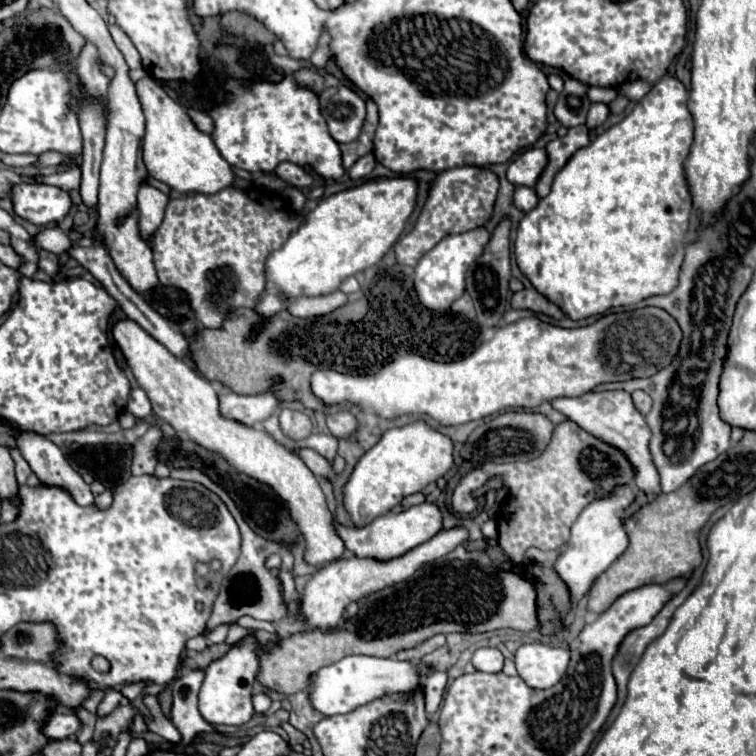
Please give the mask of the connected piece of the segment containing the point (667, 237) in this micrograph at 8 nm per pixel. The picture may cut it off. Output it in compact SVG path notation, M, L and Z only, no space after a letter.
M672 75L662 77L620 123L572 155L554 177L550 195L540 199L520 221L514 241L520 271L570 319L602 315L610 307L634 305L654 295L666 295L676 287L684 261L684 237L694 211L682 167L694 133L686 101L686 87Z

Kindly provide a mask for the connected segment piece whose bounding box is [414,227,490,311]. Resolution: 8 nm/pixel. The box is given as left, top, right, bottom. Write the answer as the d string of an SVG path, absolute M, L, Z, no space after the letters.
M478 227L462 235L448 235L434 249L430 249L414 267L414 291L420 303L432 311L448 311L450 305L464 295L466 271L482 255L488 239L490 233L484 227Z

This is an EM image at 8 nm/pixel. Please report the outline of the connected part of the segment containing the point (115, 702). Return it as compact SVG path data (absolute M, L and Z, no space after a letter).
M113 689L105 691L104 703L100 703L100 707L98 707L98 715L104 717L104 715L112 713L119 706L122 697L120 691Z

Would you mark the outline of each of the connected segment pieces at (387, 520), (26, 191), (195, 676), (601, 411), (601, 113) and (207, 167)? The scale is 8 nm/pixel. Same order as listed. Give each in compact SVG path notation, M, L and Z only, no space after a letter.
M422 503L416 507L410 507L402 513L386 513L376 517L370 525L366 527L342 527L336 523L338 535L344 539L346 549L350 549L356 557L366 557L366 559L376 559L376 561L390 561L396 559L410 549L418 547L420 543L432 539L442 525L440 511L434 503Z
M40 183L12 185L10 199L14 205L14 213L38 227L56 225L68 215L72 207L70 195L66 191Z
M182 669L172 687L170 721L182 733L184 743L190 743L198 733L214 733L214 727L206 723L198 713L198 691L204 679L200 669Z
M600 391L600 393L584 393L580 397L558 397L552 401L552 407L564 413L568 419L578 423L584 431L596 435L598 439L618 447L626 453L630 463L636 469L636 485L646 493L660 493L660 477L652 463L648 441L650 441L650 429L646 425L644 415L640 415L630 399L630 393L626 391Z
M592 103L590 111L588 111L588 117L586 117L586 127L588 129L596 129L598 125L602 125L606 121L608 115L610 115L608 105L604 105L604 103Z
M144 77L136 83L136 91L146 115L146 135L144 135L144 165L148 173L170 185L176 193L202 193L214 195L222 189L234 187L236 175L232 165L220 155L210 135L202 133L186 109L178 105L152 77Z

